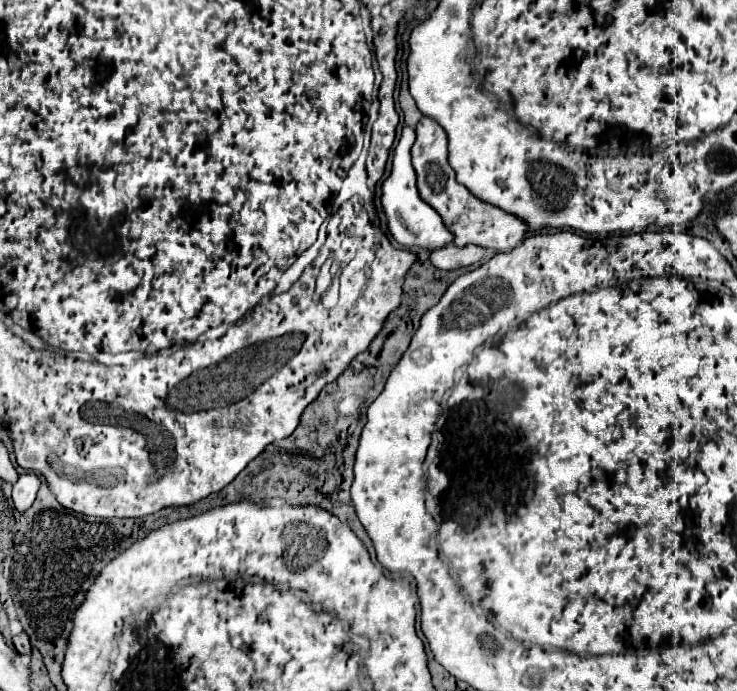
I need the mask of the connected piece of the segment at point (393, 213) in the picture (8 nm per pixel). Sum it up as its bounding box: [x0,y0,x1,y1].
[381,126,453,252]

